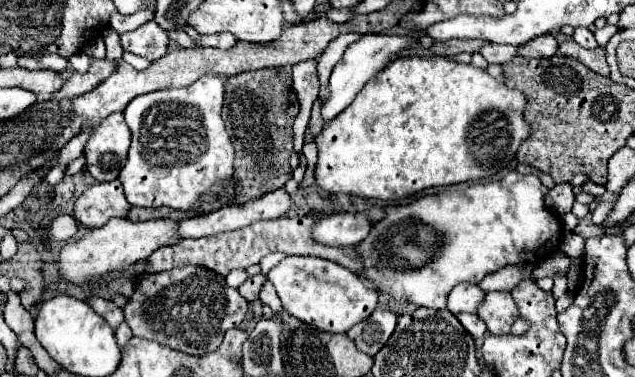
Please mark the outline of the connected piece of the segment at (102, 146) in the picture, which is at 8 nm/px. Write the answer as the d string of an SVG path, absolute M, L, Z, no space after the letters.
M124 113L108 115L98 127L94 127L84 155L86 167L96 181L114 181L126 163L130 147L130 129L124 121Z

